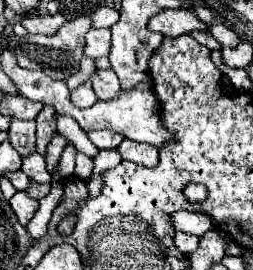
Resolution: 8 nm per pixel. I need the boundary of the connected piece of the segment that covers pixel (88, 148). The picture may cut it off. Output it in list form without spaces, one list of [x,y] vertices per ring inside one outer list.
[[[56,114],[56,124],[58,124],[58,132],[64,134],[74,146],[78,152],[94,158],[98,154],[98,148],[88,140],[86,132],[78,126],[78,122],[72,118],[72,116],[62,116],[62,114]]]

